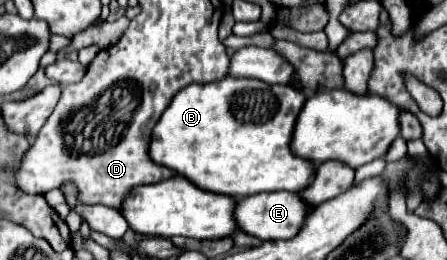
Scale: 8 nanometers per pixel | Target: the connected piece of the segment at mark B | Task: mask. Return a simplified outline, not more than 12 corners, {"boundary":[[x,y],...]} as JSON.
{"boundary":[[190,84],[148,154],[232,198],[308,186],[290,150],[306,96]]}

